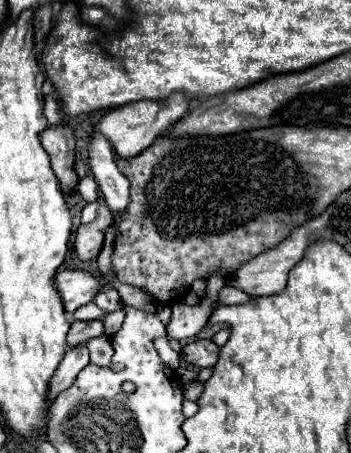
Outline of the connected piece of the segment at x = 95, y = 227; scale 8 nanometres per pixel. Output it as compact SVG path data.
M99 196L99 202L101 202L101 208L99 208L97 220L91 224L79 226L75 236L75 250L81 260L95 260L99 256L105 240L105 230L113 224L113 218L105 206L103 196Z

